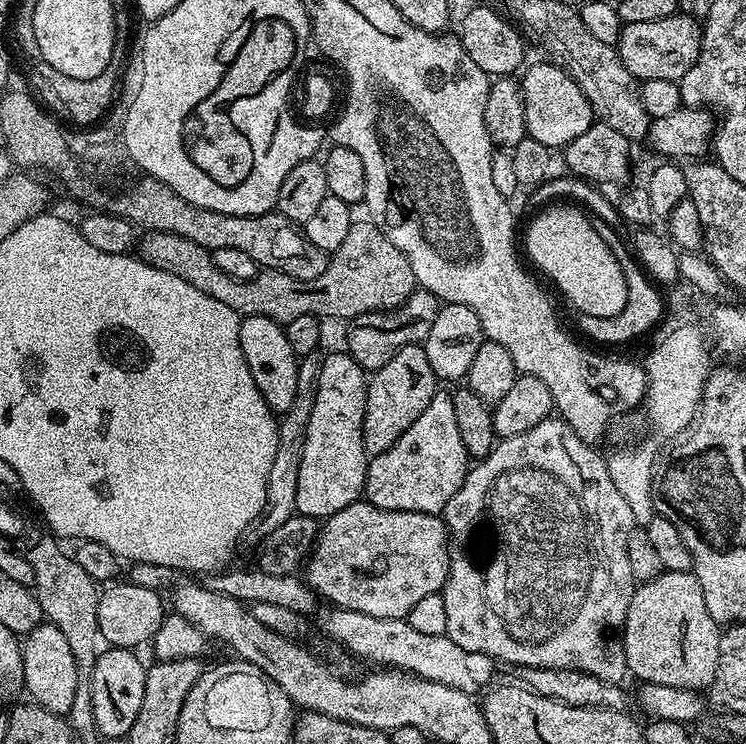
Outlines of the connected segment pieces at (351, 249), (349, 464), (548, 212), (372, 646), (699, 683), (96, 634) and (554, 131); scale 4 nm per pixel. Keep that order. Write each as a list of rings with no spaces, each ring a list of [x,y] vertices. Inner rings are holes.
[[[357,219],[352,223],[342,246],[338,246],[338,250],[331,253],[328,268],[322,270],[322,274],[318,274],[318,278],[309,280],[299,280],[273,268],[257,271],[256,276],[249,280],[235,280],[223,273],[222,270],[218,270],[218,266],[214,266],[212,254],[207,248],[198,246],[198,242],[190,242],[190,238],[182,238],[173,232],[148,232],[145,240],[143,237],[139,241],[138,256],[150,266],[154,266],[158,270],[166,270],[170,274],[174,274],[174,278],[182,278],[182,282],[190,282],[190,286],[194,286],[194,290],[202,290],[202,294],[210,294],[210,298],[230,306],[230,310],[234,310],[242,318],[265,316],[274,322],[285,325],[294,322],[294,318],[302,318],[302,314],[310,314],[321,318],[333,316],[336,320],[351,322],[356,316],[367,312],[387,312],[398,307],[399,304],[405,304],[418,287],[414,278],[414,270],[410,270],[410,262],[406,258],[406,254],[402,254],[402,250],[398,250],[398,246],[394,246],[394,242],[390,242],[390,238],[386,238],[384,231],[376,227],[371,219],[363,219]]]
[[[340,350],[323,357],[319,378],[316,380],[314,410],[310,410],[310,422],[306,426],[306,438],[302,446],[302,466],[298,470],[296,511],[299,515],[327,518],[338,514],[338,510],[346,510],[346,506],[363,497],[370,459],[368,451],[364,449],[362,438],[368,382],[369,377],[364,368],[358,366],[358,362],[353,356],[348,355],[347,351]]]
[[[561,202],[559,204],[552,204],[550,207],[537,211],[535,213],[536,217],[533,218],[532,221],[528,224],[528,233],[523,233],[522,236],[522,248],[528,251],[528,256],[533,260],[534,263],[537,264],[538,267],[541,268],[542,271],[545,272],[546,275],[549,276],[550,279],[556,283],[556,288],[561,292],[562,295],[565,296],[566,299],[569,300],[570,303],[573,304],[574,307],[577,308],[577,313],[580,316],[593,316],[594,318],[614,318],[618,314],[622,314],[622,308],[626,306],[626,290],[628,287],[626,286],[626,274],[622,274],[622,266],[618,266],[618,258],[614,258],[614,254],[612,253],[612,244],[609,241],[604,241],[602,237],[600,237],[600,232],[598,229],[592,225],[592,220],[587,216],[586,213],[583,212],[583,207],[577,206],[572,202]]]
[[[333,607],[332,612],[321,611],[320,628],[332,640],[337,640],[348,652],[373,660],[376,666],[391,666],[401,672],[411,672],[432,682],[442,682],[442,686],[454,686],[462,690],[480,694],[493,683],[492,675],[498,668],[497,661],[481,652],[462,650],[458,642],[446,634],[422,634],[408,624],[407,619],[374,618],[354,610]]]
[[[663,571],[658,578],[637,583],[630,598],[626,622],[622,629],[628,672],[636,675],[637,681],[645,684],[674,686],[695,692],[705,690],[704,688],[711,689],[716,683],[721,633],[721,625],[717,624],[714,618],[710,618],[710,610],[706,610],[706,594],[698,582],[695,571]]]
[[[47,535],[27,549],[24,555],[34,570],[35,582],[32,589],[36,593],[39,605],[42,606],[44,617],[65,635],[70,652],[74,655],[77,667],[77,689],[74,690],[74,696],[80,696],[80,688],[93,688],[97,658],[111,648],[98,627],[97,606],[100,590],[95,580],[86,574],[86,570],[83,570],[75,557],[69,553],[66,555],[58,544],[60,542],[53,535]]]
[[[546,62],[534,64],[523,71],[521,89],[524,94],[528,136],[547,148],[558,150],[584,134],[595,123],[596,115],[589,99],[582,94],[572,76],[560,65]]]

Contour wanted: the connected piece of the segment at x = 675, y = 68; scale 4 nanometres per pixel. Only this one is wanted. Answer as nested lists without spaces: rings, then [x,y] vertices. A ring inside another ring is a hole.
[[[677,12],[657,21],[624,24],[616,49],[623,65],[637,81],[661,79],[678,82],[697,61],[702,36],[703,27],[697,17]]]

